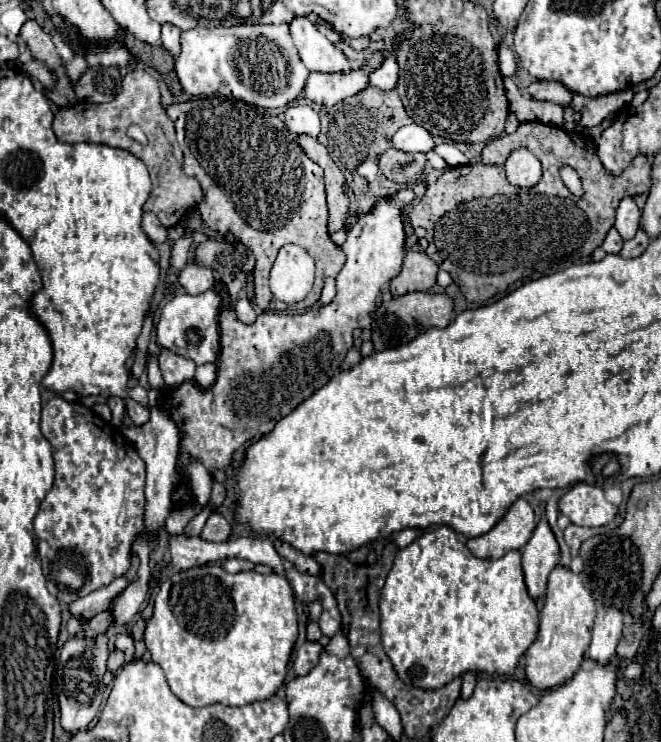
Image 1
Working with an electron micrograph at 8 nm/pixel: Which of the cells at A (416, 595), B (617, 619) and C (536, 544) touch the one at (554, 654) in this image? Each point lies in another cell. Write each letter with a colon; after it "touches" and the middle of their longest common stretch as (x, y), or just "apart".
A: touches (536, 634)
B: touches (591, 630)
C: touches (546, 582)

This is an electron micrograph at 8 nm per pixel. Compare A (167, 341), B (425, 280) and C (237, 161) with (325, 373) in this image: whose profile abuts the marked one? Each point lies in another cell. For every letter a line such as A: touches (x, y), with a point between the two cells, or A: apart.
A: touches (219, 333)
B: touches (400, 269)
C: touches (288, 311)

